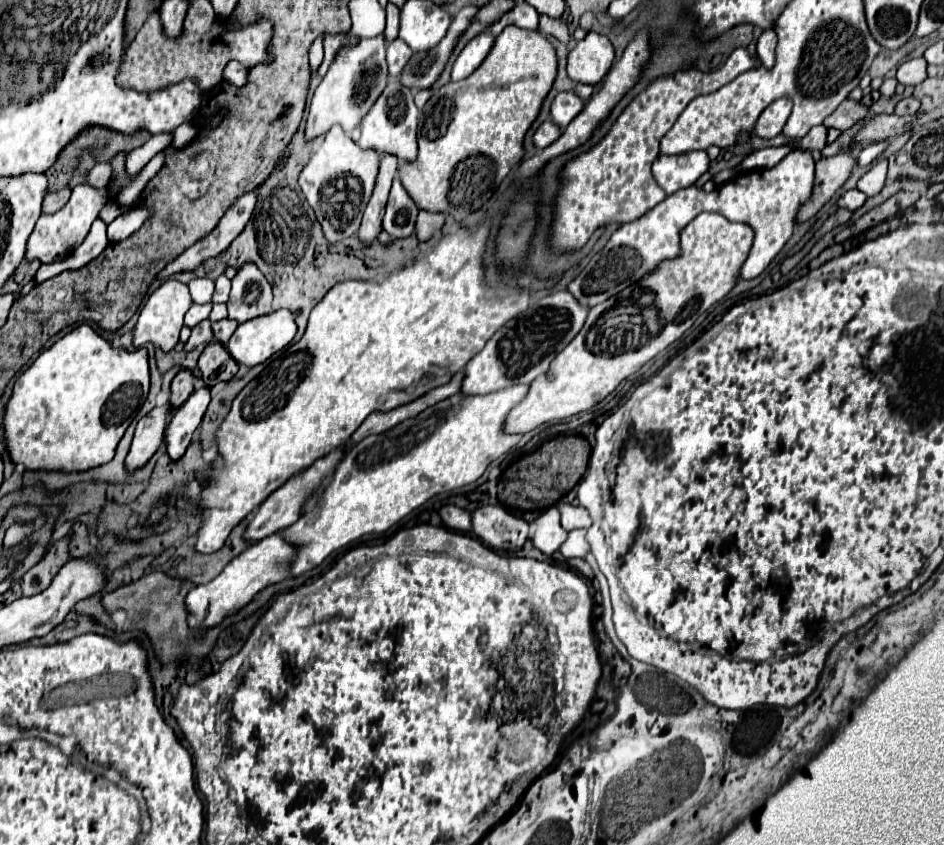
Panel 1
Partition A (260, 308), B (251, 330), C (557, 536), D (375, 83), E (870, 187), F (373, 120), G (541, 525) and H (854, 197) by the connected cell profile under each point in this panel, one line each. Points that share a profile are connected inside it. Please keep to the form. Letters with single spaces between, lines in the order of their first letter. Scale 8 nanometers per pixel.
A
B
C G
D
E
F
H

